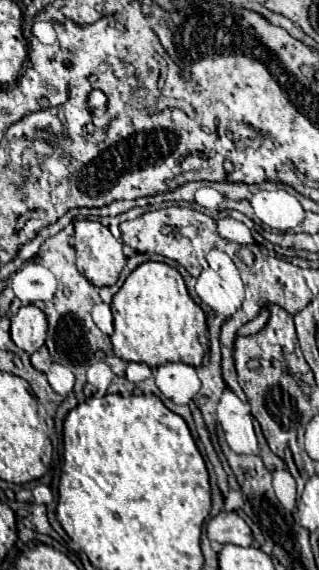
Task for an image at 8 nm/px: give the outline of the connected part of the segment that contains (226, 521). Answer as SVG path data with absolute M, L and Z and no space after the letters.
M226 510L208 522L208 538L220 544L236 546L250 546L254 540L250 526L236 512Z

